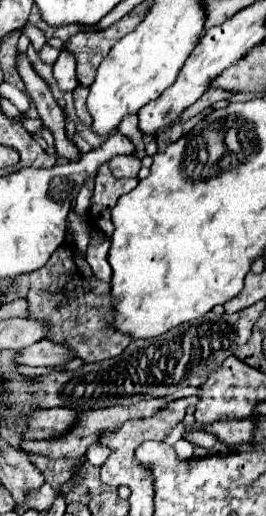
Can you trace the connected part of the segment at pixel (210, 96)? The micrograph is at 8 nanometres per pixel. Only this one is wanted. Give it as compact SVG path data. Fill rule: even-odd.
M208 89L192 107L188 107L186 111L184 111L184 115L182 115L182 119L180 121L186 121L186 117L190 119L190 117L194 117L196 113L200 113L202 109L206 109L206 107L210 107L210 105L214 105L216 101L220 101L220 99L230 99L232 95L236 95L234 91L222 91L222 89Z

